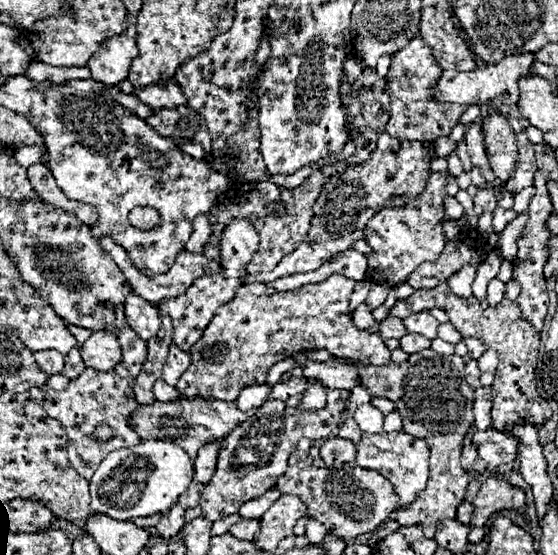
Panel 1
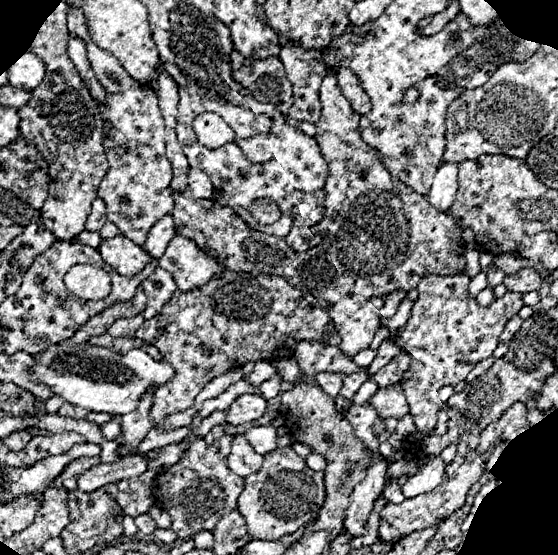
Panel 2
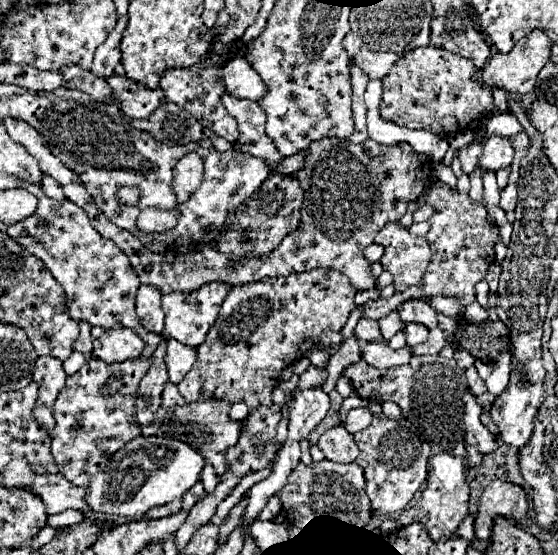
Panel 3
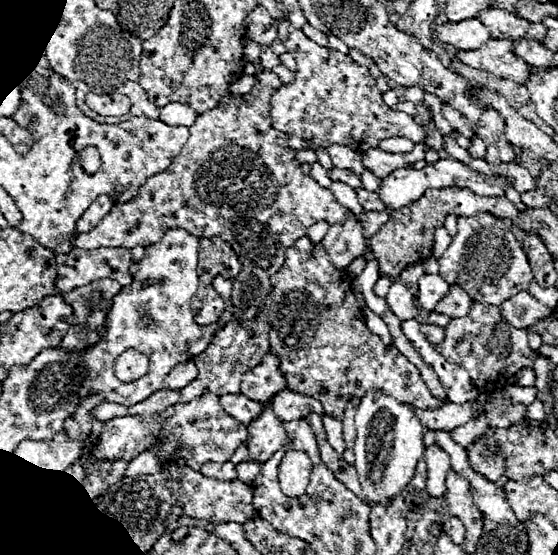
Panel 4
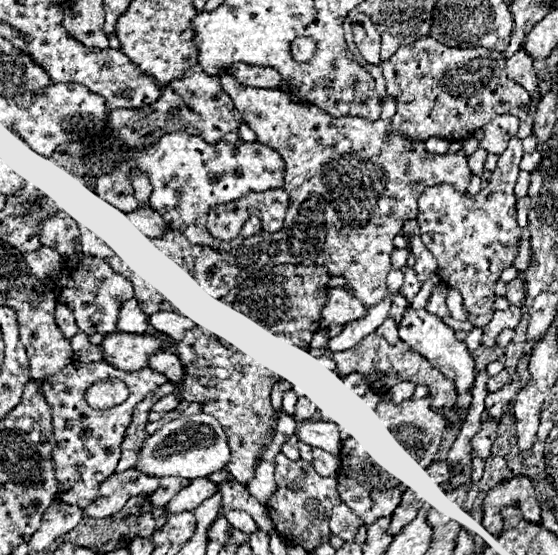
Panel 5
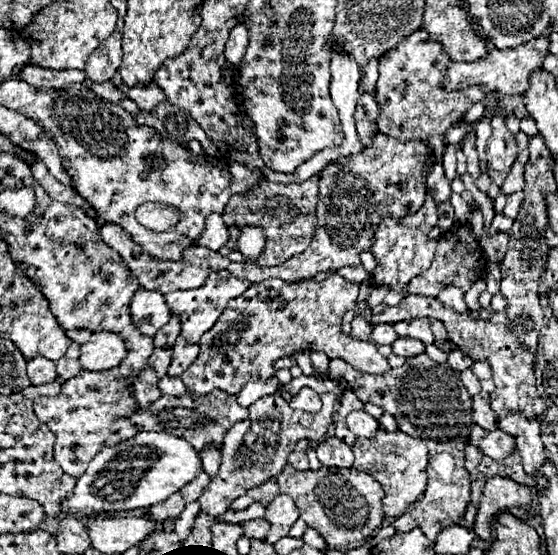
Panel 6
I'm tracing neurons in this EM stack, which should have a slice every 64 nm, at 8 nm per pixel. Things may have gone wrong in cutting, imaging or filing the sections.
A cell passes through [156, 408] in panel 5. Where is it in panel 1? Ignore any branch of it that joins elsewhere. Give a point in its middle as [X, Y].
[163, 392]

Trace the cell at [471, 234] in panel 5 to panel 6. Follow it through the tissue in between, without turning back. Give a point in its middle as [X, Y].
[458, 261]

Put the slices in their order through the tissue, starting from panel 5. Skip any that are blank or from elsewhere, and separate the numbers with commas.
5, 4, 2, 3, 6, 1

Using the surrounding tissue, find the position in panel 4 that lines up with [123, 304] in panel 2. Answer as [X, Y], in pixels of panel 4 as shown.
[313, 437]

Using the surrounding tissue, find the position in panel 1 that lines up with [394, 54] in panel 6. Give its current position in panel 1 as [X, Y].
[399, 62]

